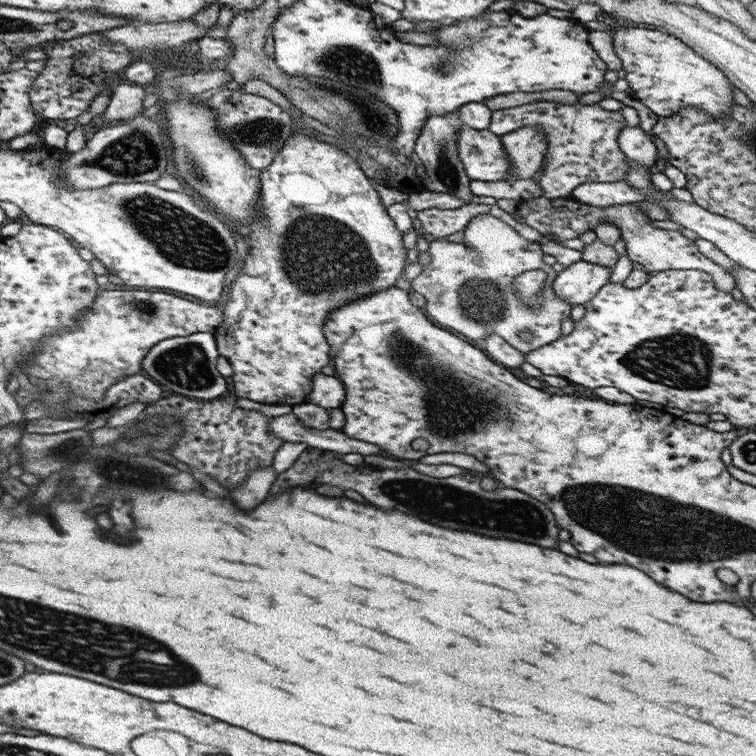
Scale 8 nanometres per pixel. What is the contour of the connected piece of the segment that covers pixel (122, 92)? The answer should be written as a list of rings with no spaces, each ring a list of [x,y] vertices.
[[[115,83],[112,88],[113,102],[105,108],[101,122],[113,124],[113,122],[131,120],[133,116],[142,112],[142,99],[149,90],[130,83]]]

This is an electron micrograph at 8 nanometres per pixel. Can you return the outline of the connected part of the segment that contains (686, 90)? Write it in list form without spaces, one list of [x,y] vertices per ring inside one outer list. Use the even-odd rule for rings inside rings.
[[[634,26],[612,30],[613,51],[625,70],[628,93],[659,116],[673,116],[685,106],[703,110],[711,118],[725,120],[731,112],[733,85],[725,74],[703,57],[695,54],[683,41],[659,28]]]

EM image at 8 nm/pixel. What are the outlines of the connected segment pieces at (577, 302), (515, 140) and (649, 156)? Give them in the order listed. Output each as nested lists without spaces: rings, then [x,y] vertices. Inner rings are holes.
[[[581,259],[555,275],[552,292],[569,307],[584,307],[607,284],[610,274],[611,268]]]
[[[523,126],[523,128],[517,128],[513,132],[507,132],[507,134],[500,136],[501,146],[507,154],[507,158],[511,160],[513,168],[509,169],[508,180],[525,180],[530,179],[542,165],[542,158],[547,149],[547,140],[541,132],[537,132],[533,126]]]
[[[623,126],[617,134],[617,146],[628,160],[635,160],[635,164],[653,168],[657,162],[657,148],[639,126]]]

